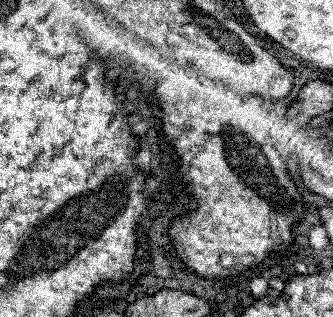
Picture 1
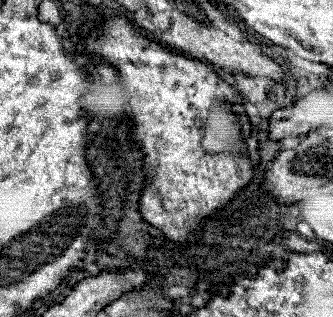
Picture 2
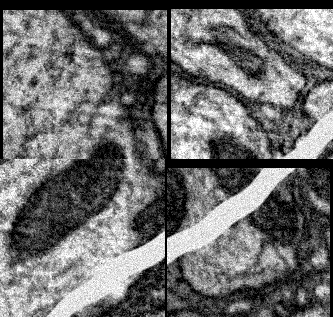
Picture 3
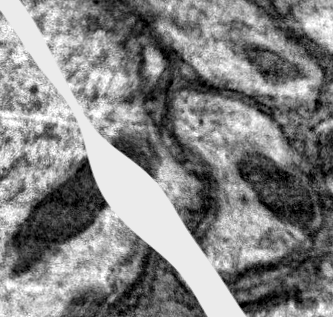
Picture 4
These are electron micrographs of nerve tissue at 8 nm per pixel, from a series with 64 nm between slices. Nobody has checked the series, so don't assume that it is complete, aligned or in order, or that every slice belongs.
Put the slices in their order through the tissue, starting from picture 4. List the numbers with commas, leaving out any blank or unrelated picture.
4, 3, 1, 2

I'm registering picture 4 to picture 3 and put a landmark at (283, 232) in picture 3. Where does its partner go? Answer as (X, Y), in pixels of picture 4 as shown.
(290, 212)

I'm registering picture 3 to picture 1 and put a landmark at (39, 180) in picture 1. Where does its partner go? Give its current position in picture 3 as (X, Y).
(19, 163)

